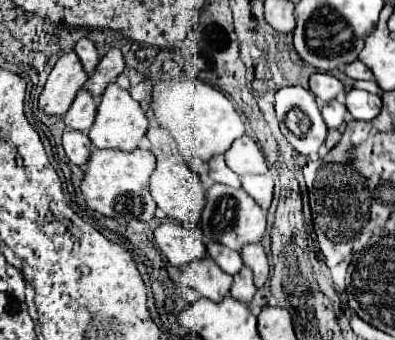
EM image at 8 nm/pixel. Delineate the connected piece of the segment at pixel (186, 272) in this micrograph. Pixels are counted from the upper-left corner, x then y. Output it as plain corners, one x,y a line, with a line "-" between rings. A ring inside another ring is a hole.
206,258
206,260
198,260
198,262
182,268
182,282
186,286
196,288
200,292
200,296
204,296
212,302
220,302
222,298
228,296
234,280
230,274
222,272
218,268
218,264
214,264
214,260

